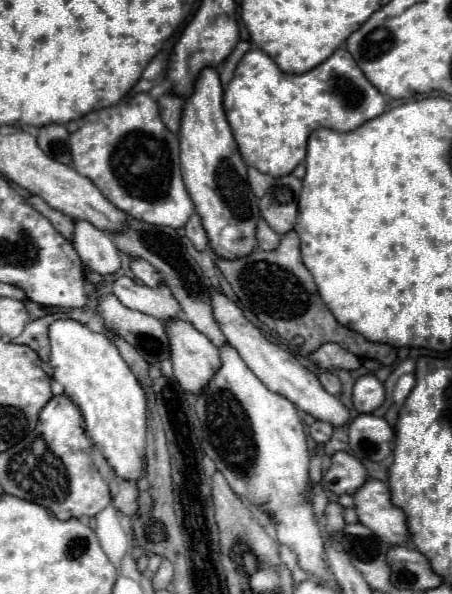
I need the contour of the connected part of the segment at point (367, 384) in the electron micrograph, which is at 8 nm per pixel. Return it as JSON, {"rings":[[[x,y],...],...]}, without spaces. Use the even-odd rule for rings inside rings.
{"rings":[[[372,373],[362,375],[354,383],[352,401],[354,401],[354,407],[360,413],[372,413],[374,409],[378,409],[384,403],[384,385],[382,385],[382,381],[378,381],[378,377],[372,375]]]}

